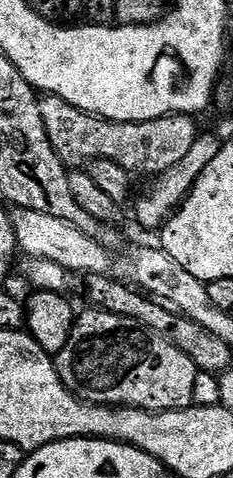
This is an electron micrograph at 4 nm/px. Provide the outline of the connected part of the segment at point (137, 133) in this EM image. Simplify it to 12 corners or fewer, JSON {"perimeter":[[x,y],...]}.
{"perimeter":[[53,96],[38,107],[67,168],[132,176],[175,166],[200,136],[189,114],[110,122]]}

